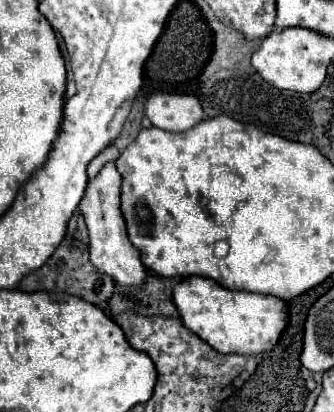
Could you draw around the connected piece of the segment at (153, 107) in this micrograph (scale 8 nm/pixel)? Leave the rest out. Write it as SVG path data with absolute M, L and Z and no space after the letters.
M152 94L146 100L144 112L154 126L168 132L190 130L202 120L202 106L198 98L186 94Z

